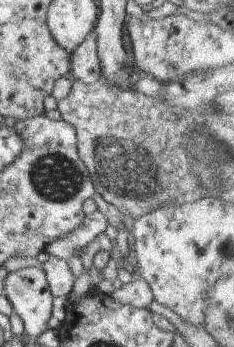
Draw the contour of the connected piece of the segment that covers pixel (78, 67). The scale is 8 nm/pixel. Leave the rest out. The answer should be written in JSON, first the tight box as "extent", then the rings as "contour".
{"extent":[68,30,101,84],"contour":[[[91,30],[88,36],[78,45],[69,58],[68,77],[88,84],[101,77],[101,68],[97,57],[96,35]]]}

